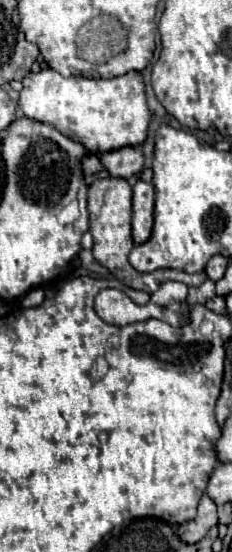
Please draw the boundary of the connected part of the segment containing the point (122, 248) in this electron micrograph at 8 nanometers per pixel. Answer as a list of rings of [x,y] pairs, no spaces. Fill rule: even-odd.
[[[97,178],[89,186],[89,232],[93,234],[93,256],[99,264],[109,268],[109,272],[115,274],[117,280],[121,280],[125,286],[131,286],[135,290],[143,290],[153,294],[161,282],[165,280],[179,280],[187,286],[201,286],[207,280],[205,272],[197,274],[187,274],[181,270],[169,270],[169,272],[151,272],[151,274],[141,274],[137,272],[127,256],[131,252],[133,238],[131,238],[131,186],[123,178]]]

